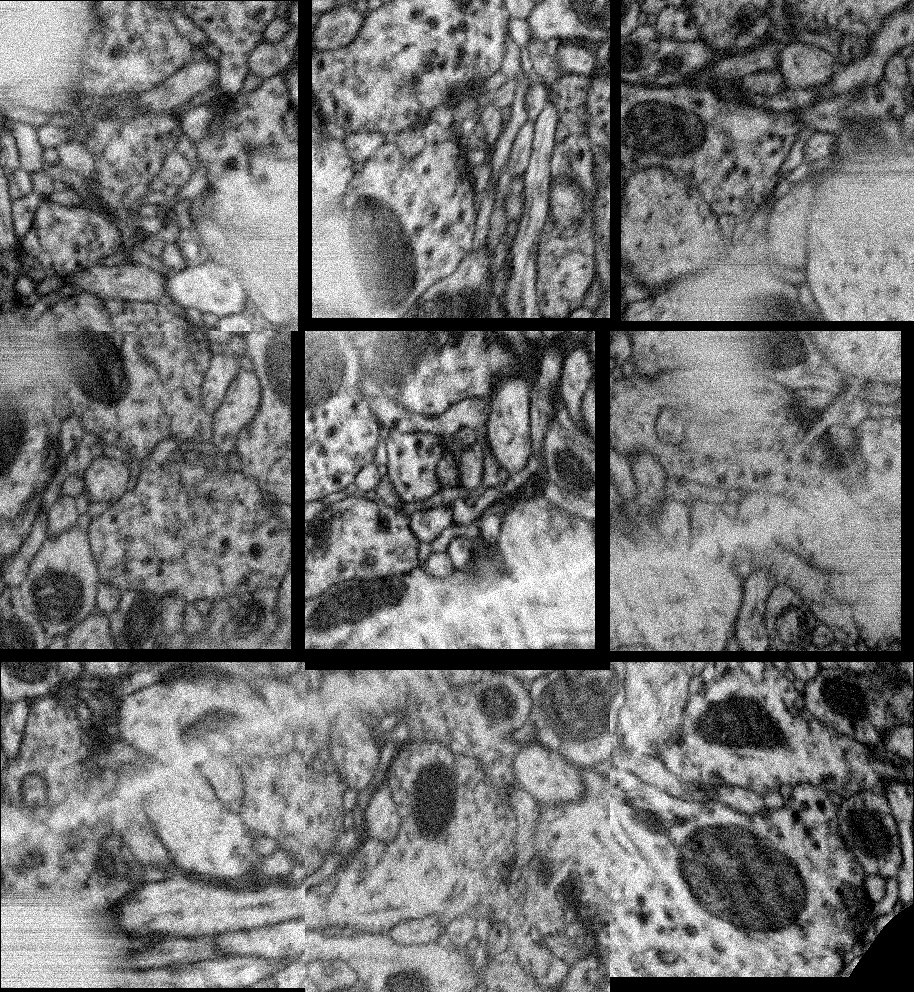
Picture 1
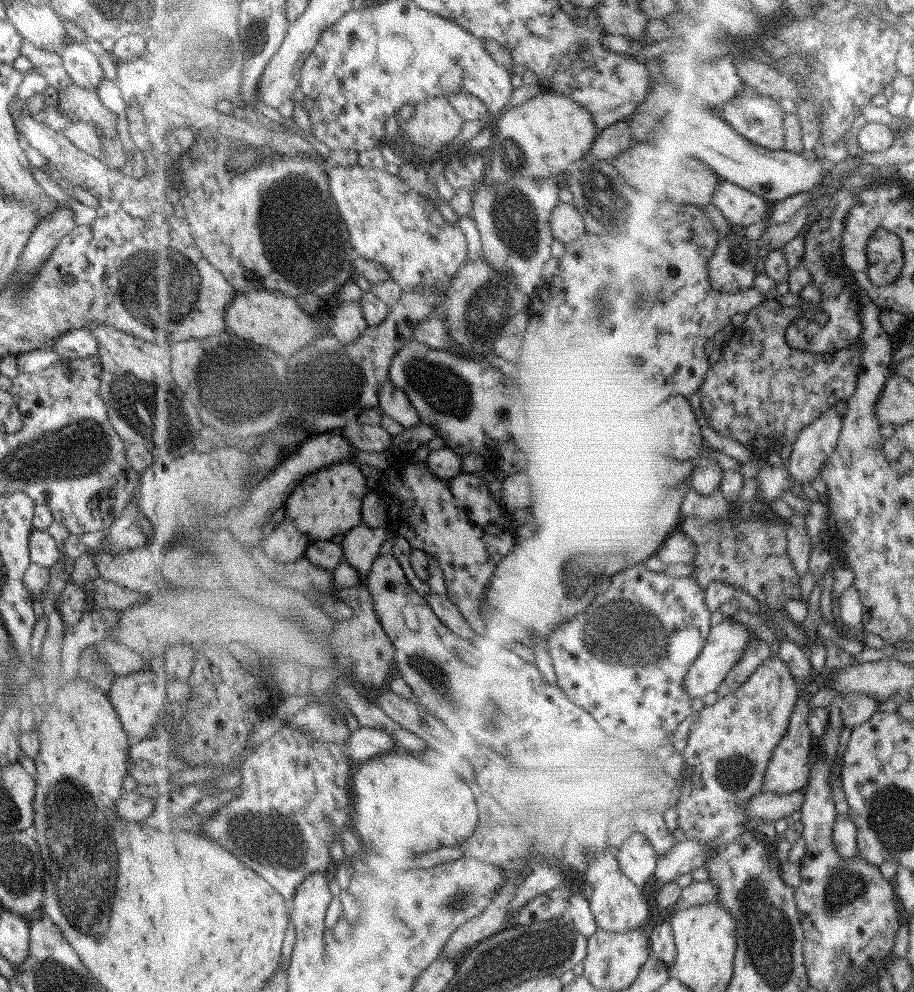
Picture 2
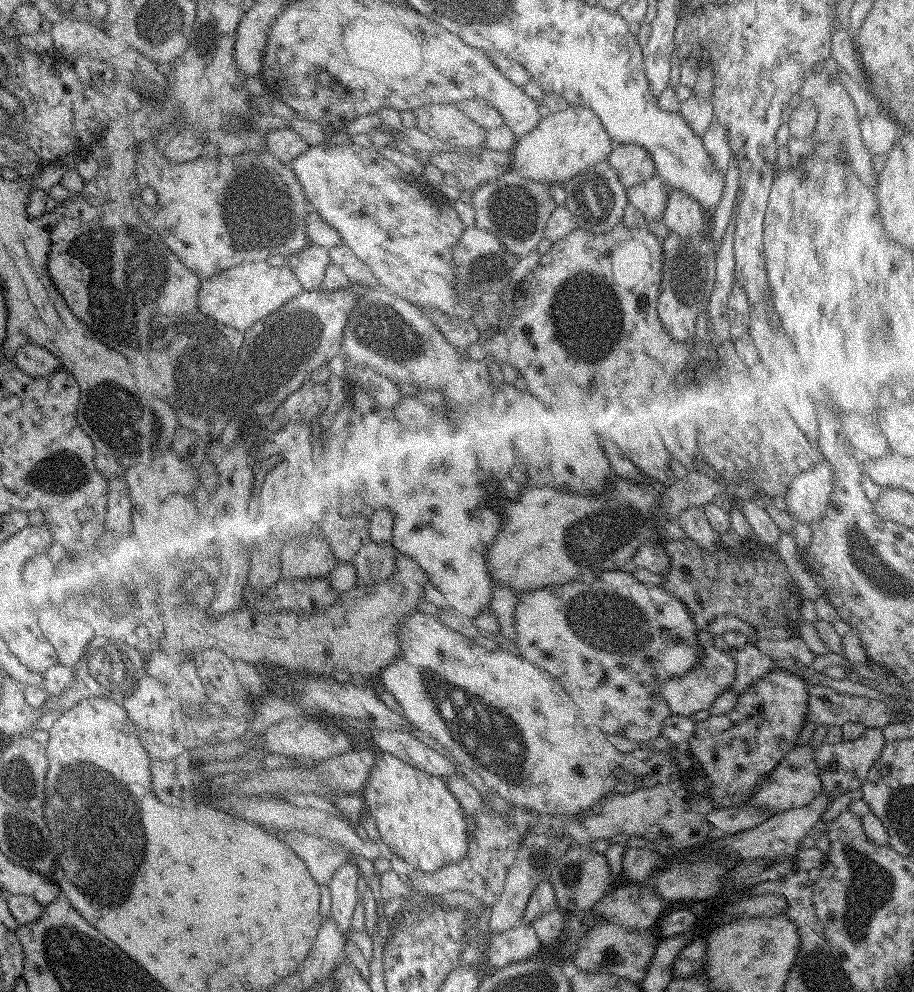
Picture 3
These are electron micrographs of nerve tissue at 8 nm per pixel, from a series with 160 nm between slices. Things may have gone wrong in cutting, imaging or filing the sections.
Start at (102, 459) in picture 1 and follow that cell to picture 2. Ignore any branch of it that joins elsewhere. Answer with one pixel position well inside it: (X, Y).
(733, 270)

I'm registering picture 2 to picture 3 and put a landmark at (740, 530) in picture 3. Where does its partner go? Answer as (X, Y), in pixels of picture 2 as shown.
(748, 486)

